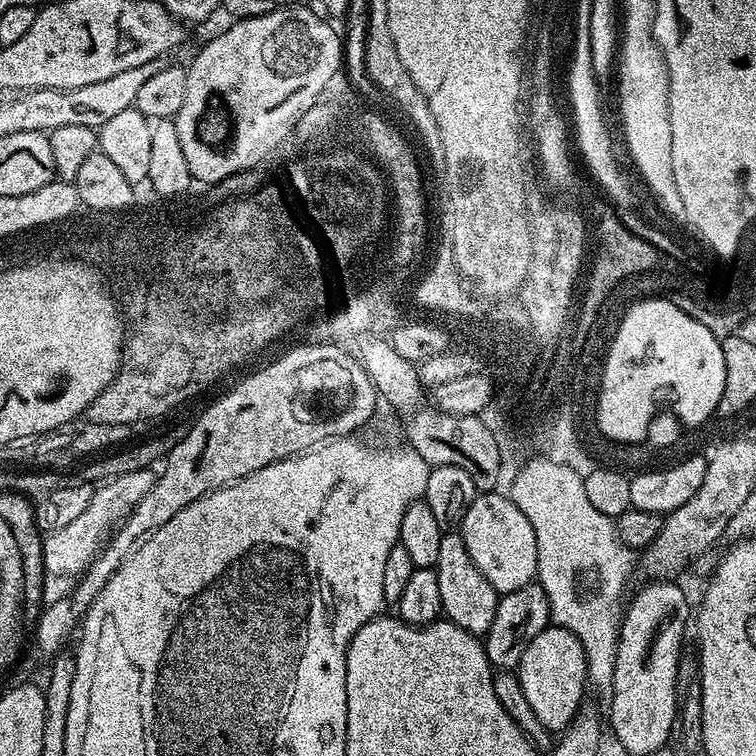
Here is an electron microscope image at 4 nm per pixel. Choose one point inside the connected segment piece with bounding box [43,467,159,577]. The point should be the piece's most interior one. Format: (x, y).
(68, 551)

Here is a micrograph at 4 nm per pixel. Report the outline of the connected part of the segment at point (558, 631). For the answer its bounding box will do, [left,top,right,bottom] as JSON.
[518,626,588,734]

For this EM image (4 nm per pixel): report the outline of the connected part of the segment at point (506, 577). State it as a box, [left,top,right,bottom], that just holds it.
[459,490,538,594]

